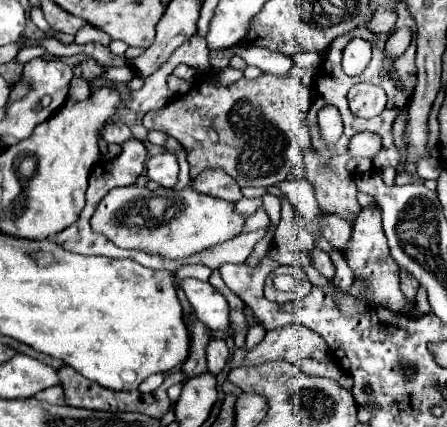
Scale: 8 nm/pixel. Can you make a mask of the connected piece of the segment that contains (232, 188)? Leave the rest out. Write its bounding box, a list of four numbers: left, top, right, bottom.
[192,169,242,203]

